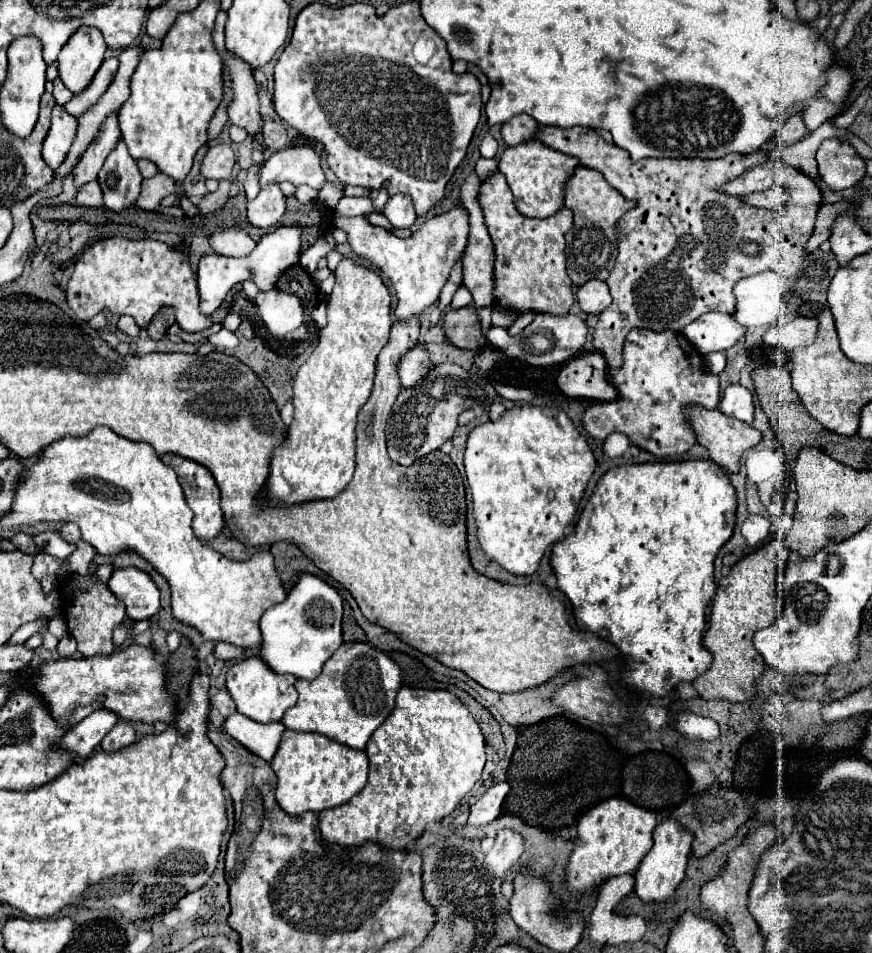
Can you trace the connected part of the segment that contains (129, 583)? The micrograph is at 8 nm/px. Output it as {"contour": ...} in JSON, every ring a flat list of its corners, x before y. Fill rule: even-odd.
{"contour":[[134,567,112,573,106,587,112,589,112,595,116,595,116,599,120,599,126,605,126,615,132,621,150,619,160,609,158,587,152,583,148,575]]}

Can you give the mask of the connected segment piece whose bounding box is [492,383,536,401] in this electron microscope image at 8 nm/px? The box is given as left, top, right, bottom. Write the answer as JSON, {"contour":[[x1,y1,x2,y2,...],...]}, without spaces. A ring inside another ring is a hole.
{"contour":[[492,383,494,385,494,389,496,389,496,393,500,395,500,397,504,397,504,399,510,399,510,401,528,401,528,399,532,399,536,393,534,391,530,391,530,389,516,389,516,387,510,387,510,385,502,385,502,383]]}

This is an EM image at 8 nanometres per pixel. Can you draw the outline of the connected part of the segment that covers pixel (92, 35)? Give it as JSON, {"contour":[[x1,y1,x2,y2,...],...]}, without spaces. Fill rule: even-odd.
{"contour":[[80,27,80,31,76,31,62,47,58,55,58,71,60,79,74,95,90,85,94,73,104,61,104,53,104,37,94,27]]}

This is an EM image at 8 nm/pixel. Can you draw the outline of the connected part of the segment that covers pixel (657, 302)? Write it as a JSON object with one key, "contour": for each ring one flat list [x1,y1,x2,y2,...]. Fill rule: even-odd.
{"contour":[[540,125,538,141,552,149,564,151,566,155,578,157,580,165,600,171,616,191,620,191,626,199,634,199,638,203,636,209,620,217,616,225,618,259,616,259,616,267,606,279,606,285,612,295,612,305,600,313,598,325,594,329,594,347,606,357,606,363,612,371,618,369,622,363,622,347,628,331,650,329,650,331,682,333,682,329,688,323,696,321,700,315,708,311,732,315,736,307,736,297,732,289,740,279,762,271,776,271,778,275,792,277,798,273,804,257,808,255,806,243,814,231,816,213,822,201,818,185,808,175,802,175,798,169,790,165,780,165,780,169,774,175,774,183,788,185,792,193,790,203,780,211,756,209,732,195,724,195,716,191,726,181,742,175,744,171,748,171,758,163,764,163,766,161,764,153,768,153,764,149,752,155,726,155,722,159,712,159,712,161,704,161,704,159,632,161,624,149,606,143,594,129,580,125,572,129]]}

